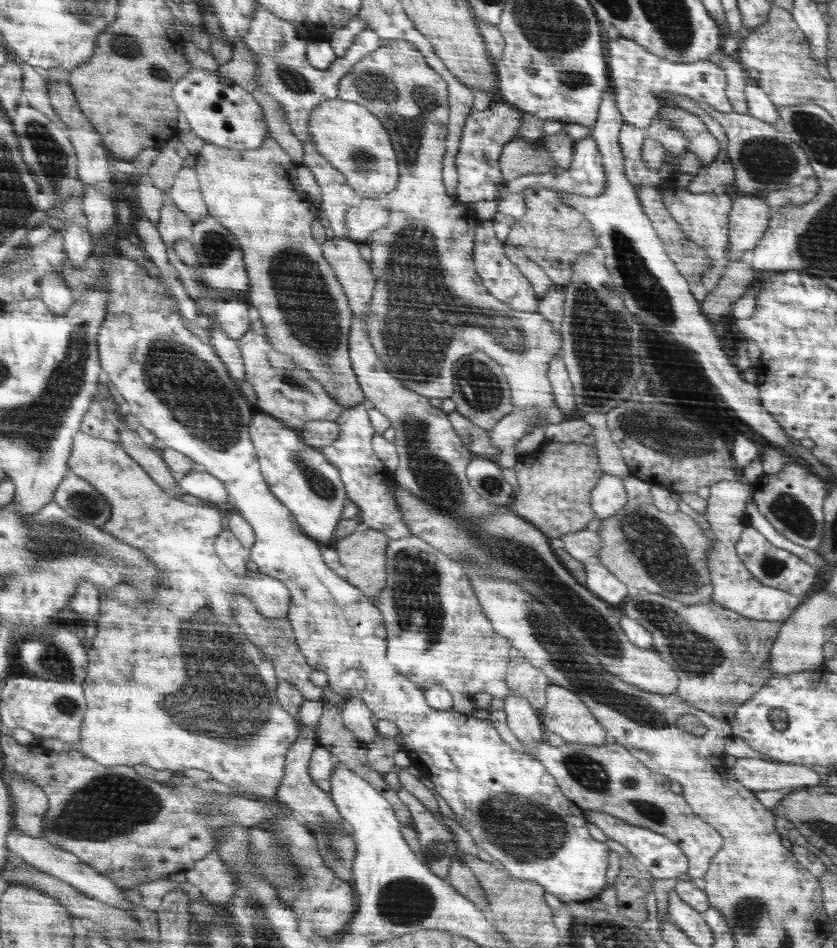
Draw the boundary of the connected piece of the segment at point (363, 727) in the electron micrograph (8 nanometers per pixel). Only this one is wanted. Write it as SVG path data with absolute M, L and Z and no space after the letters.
M346 697L345 719L347 727L353 732L357 740L364 743L374 741L378 731L374 722L370 720L373 712L365 705L360 697Z

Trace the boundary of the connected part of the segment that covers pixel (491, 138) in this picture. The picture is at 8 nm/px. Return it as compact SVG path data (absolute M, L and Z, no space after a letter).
M504 101L492 103L484 111L469 113L455 160L458 177L456 195L457 201L462 205L470 206L472 202L480 202L480 200L496 200L499 192L507 185L508 180L503 177L499 160L504 145L514 140L519 132L522 118L523 111Z

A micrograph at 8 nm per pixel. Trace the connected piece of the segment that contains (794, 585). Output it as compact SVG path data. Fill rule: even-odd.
M750 524L744 528L740 540L735 546L736 554L740 557L746 570L760 582L778 590L789 591L793 595L802 596L813 592L814 584L818 582L818 569L800 559L796 554L778 548L770 543L764 536Z

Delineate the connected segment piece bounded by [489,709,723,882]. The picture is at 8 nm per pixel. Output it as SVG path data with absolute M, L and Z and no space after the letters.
M504 710L491 711L489 721L497 727L504 742L543 763L558 779L559 786L567 798L584 808L584 811L608 814L622 820L624 824L646 828L672 840L687 856L689 868L686 878L694 882L694 879L702 879L706 875L712 857L722 848L723 836L696 816L680 794L670 792L667 775L652 771L632 755L627 747L616 741L602 746L576 742L552 746L544 740L539 742L537 748L527 750L511 730Z

